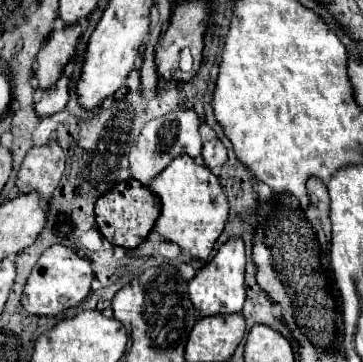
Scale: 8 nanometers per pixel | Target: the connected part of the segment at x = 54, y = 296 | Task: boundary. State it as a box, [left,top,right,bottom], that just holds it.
[22,245,94,315]

